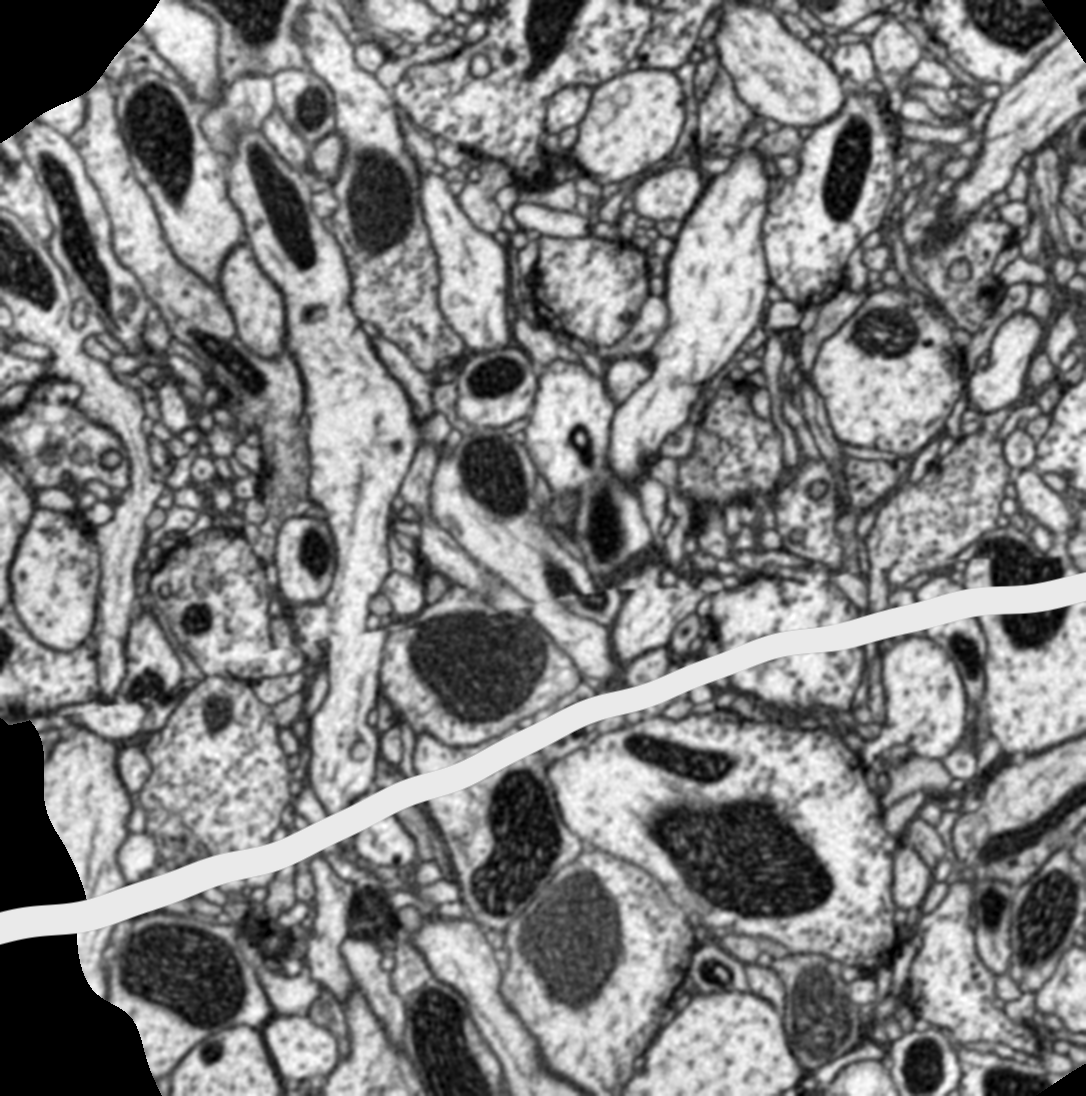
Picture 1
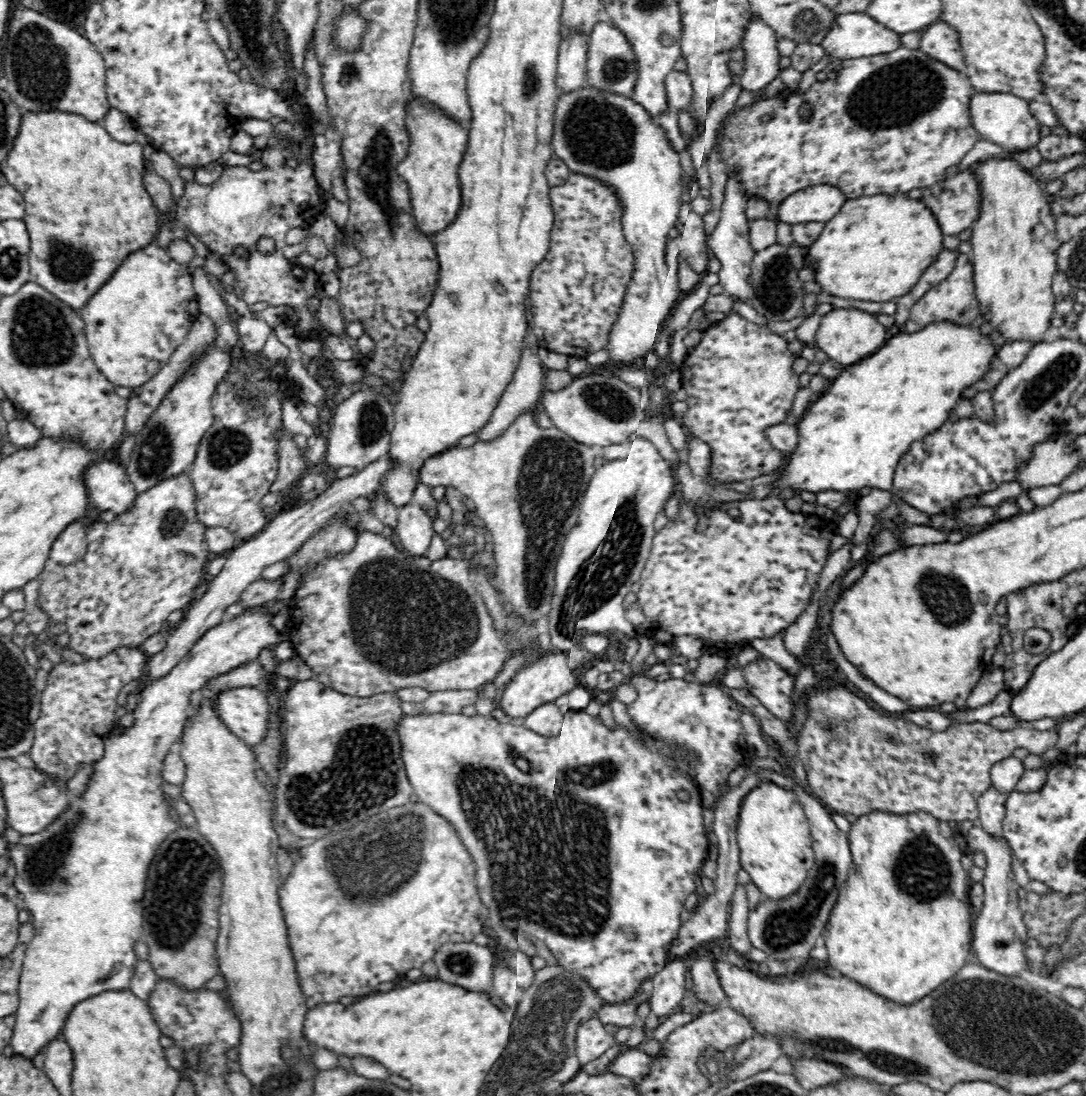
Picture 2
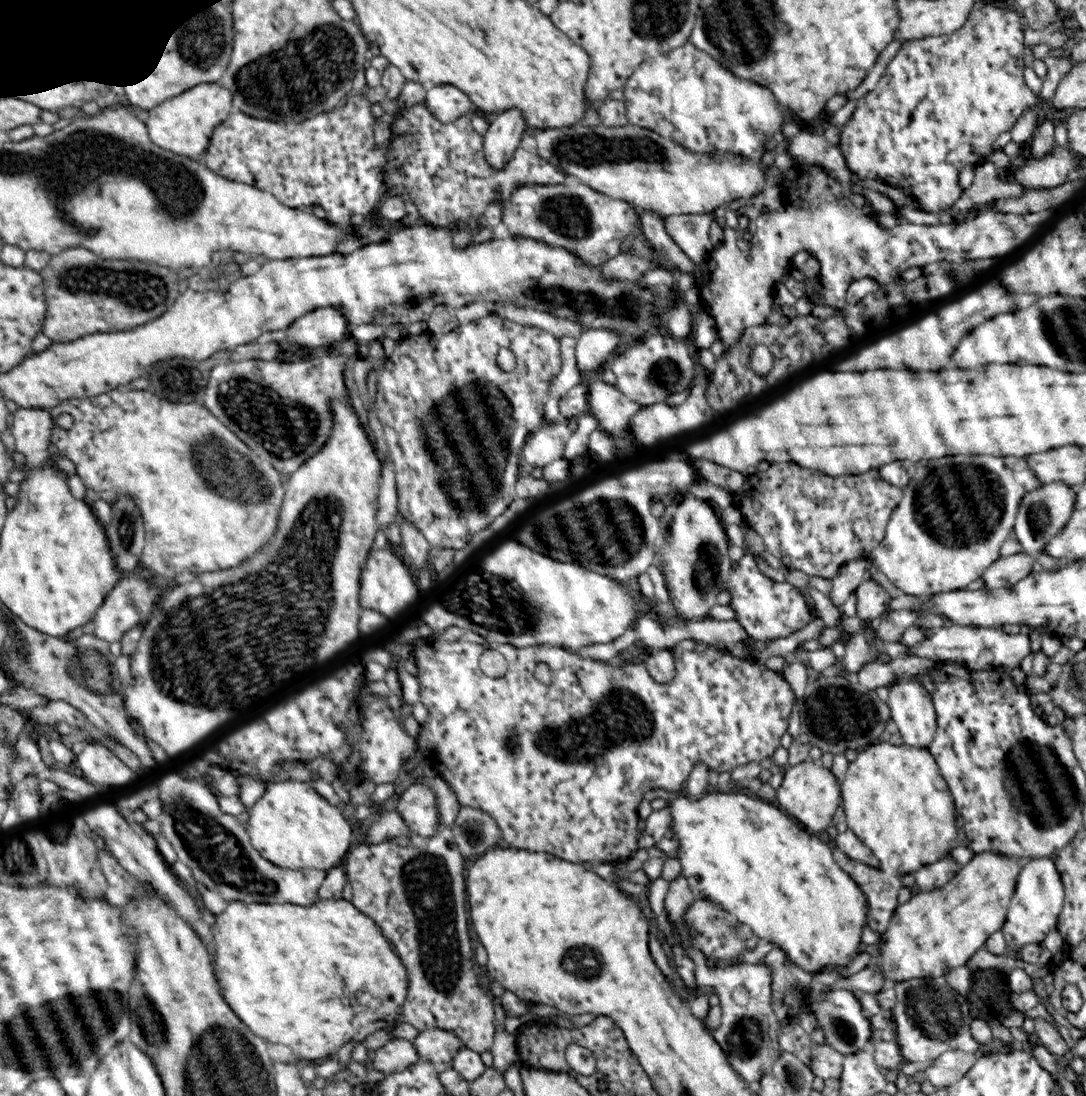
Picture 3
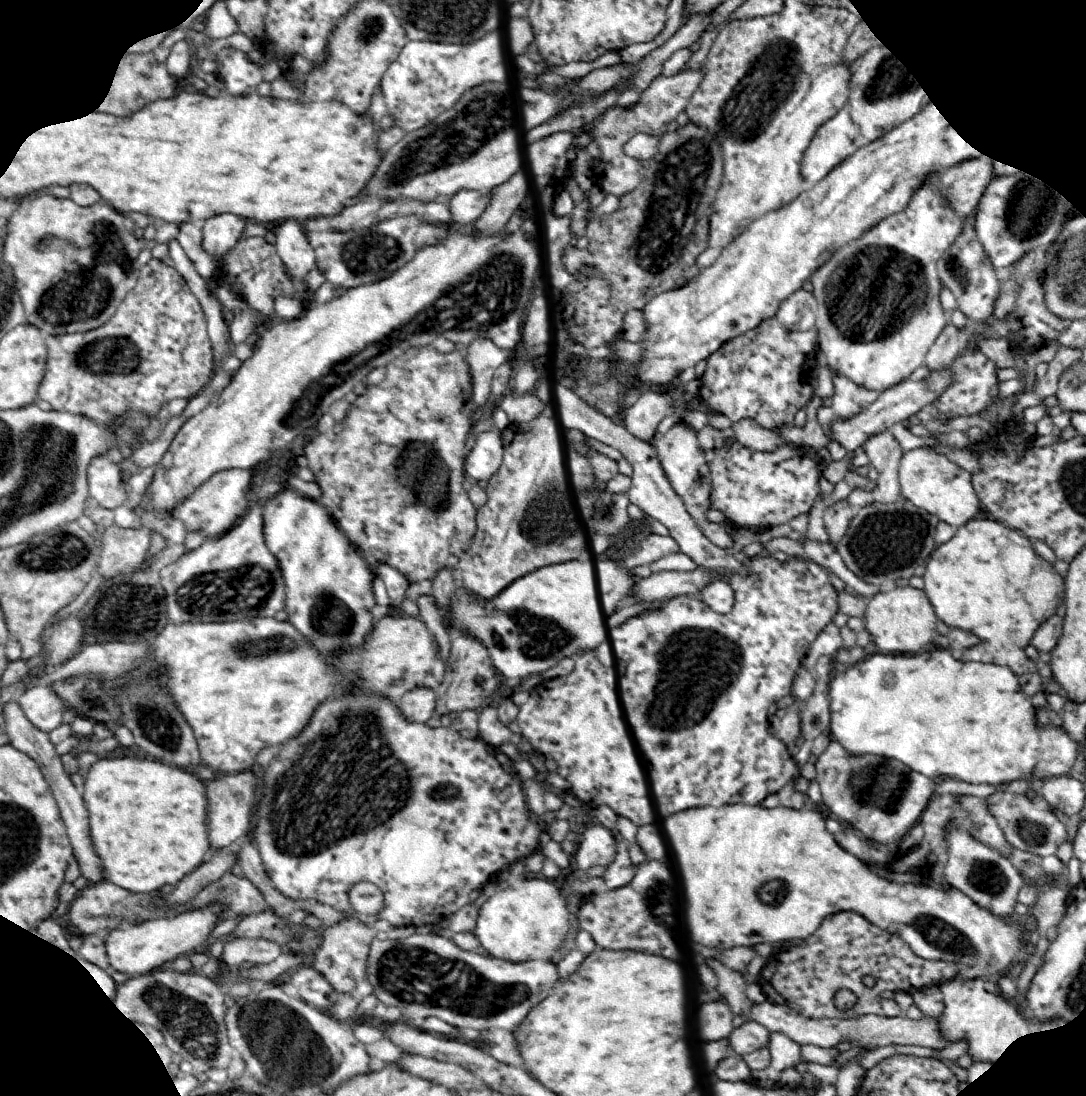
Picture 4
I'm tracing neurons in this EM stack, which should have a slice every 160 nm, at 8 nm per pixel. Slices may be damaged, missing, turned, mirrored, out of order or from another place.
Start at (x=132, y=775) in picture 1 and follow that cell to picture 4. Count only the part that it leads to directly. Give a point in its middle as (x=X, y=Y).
(x=222, y=233)

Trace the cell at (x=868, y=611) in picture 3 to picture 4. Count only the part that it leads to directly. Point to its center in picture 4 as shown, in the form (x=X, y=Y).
(x=850, y=399)

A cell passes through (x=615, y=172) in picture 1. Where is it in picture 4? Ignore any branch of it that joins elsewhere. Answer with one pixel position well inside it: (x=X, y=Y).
(x=987, y=578)

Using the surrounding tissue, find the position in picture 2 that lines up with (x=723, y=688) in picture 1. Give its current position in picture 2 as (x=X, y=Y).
(x=601, y=713)

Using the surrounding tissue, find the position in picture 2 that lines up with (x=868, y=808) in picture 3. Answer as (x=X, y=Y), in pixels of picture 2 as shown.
(x=879, y=277)

